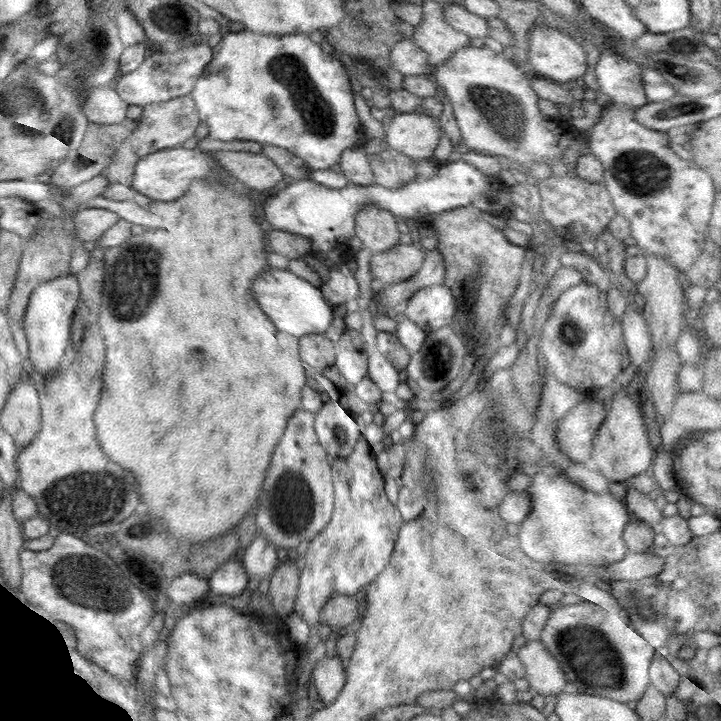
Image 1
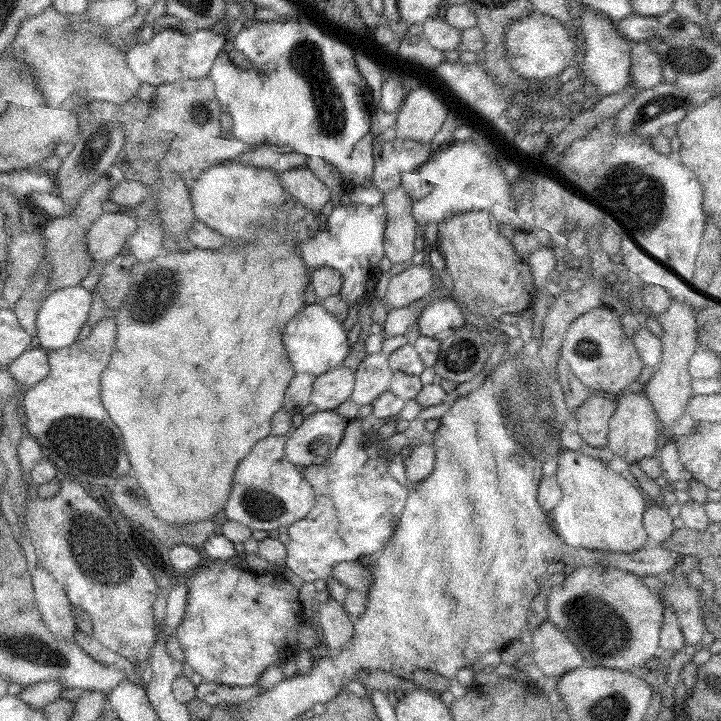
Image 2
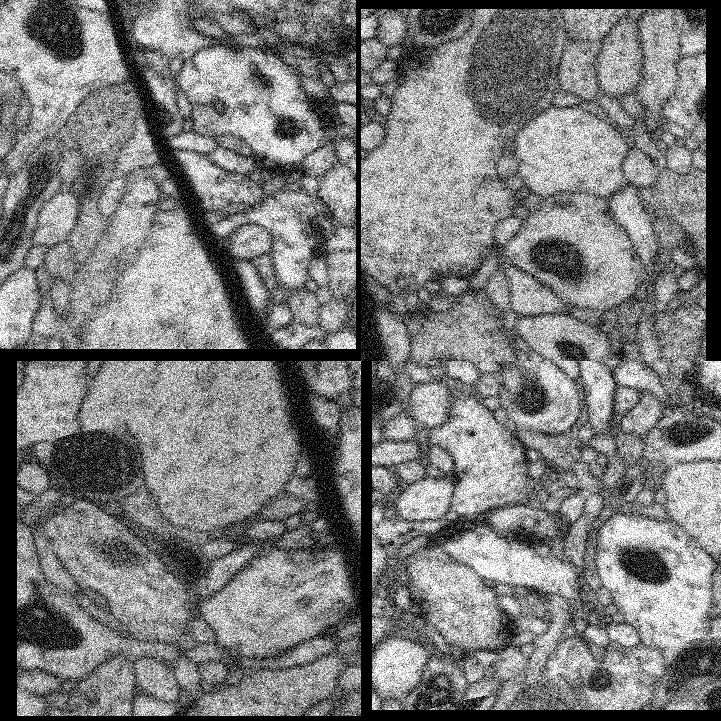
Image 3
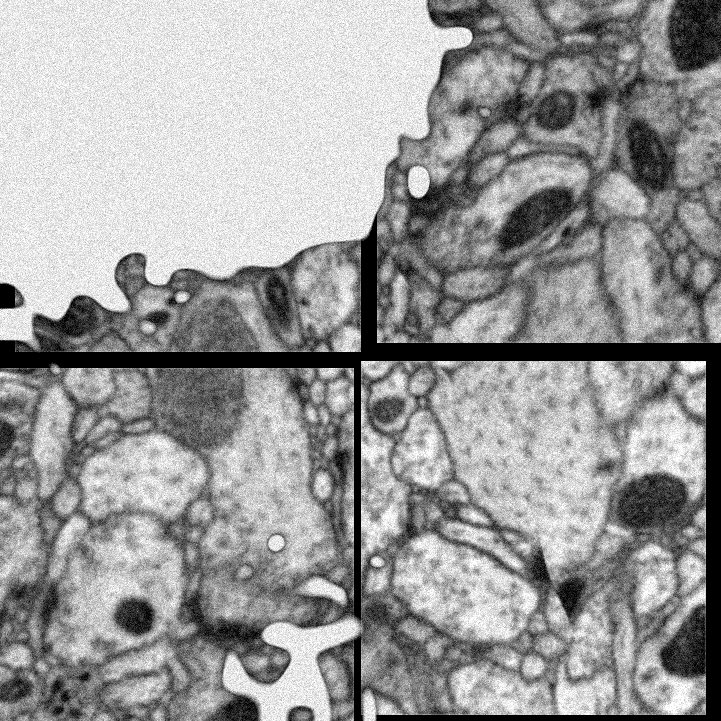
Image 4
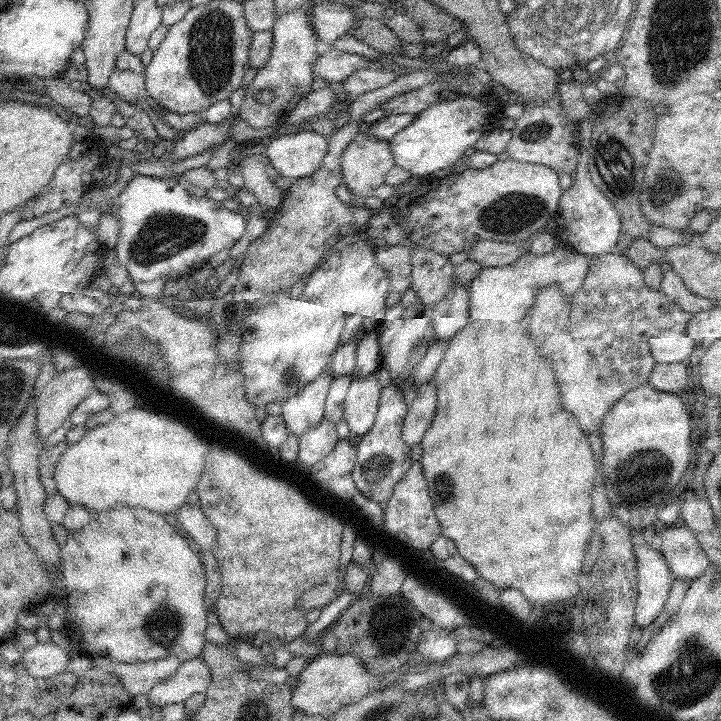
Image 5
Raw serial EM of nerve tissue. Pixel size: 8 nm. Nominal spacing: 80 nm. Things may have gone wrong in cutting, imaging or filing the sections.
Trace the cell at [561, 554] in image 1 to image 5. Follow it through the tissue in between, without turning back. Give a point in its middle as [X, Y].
[143, 459]

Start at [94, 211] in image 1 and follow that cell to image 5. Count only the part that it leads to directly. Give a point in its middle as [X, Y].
[705, 274]

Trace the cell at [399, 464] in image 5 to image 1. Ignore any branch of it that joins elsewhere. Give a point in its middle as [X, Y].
[337, 427]

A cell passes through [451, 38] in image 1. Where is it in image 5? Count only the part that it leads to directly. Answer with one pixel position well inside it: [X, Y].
[334, 66]

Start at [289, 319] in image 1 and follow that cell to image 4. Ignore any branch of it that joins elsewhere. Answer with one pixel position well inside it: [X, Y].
[483, 329]

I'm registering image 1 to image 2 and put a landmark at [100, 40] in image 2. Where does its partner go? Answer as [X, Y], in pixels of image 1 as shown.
[87, 75]

